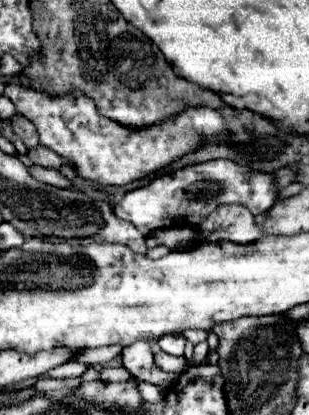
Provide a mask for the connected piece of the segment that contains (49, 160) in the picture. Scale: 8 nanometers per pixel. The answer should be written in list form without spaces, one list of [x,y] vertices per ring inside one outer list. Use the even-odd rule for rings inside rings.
[[[38,144],[34,148],[28,148],[28,158],[34,162],[34,164],[40,164],[40,166],[46,166],[46,168],[58,168],[62,164],[60,156],[54,154],[50,148]]]

